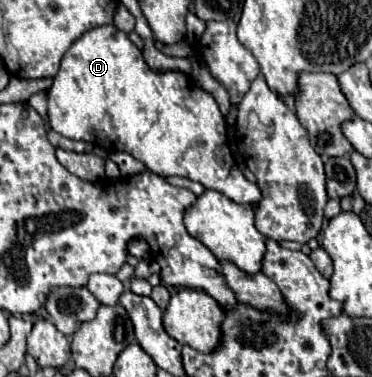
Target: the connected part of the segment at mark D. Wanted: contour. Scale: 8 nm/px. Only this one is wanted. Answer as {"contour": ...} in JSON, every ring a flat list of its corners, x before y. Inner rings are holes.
{"contour":[[116,26,92,28,68,48,60,72,54,76,54,84,48,90,48,118,54,132,70,140,92,142,106,152,128,152,158,176,190,178,204,188,218,190,238,204,258,204,262,198,260,188,244,178,232,158,226,122,216,100,182,72,152,72,128,34,120,32]]}

